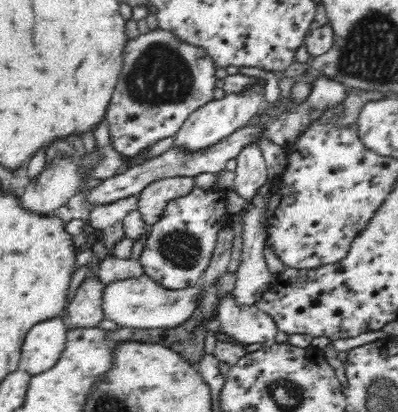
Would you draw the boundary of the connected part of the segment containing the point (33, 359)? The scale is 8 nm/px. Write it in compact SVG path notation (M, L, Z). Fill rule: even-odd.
M61 315L36 322L23 343L18 369L27 370L31 376L50 370L65 352L68 332Z

